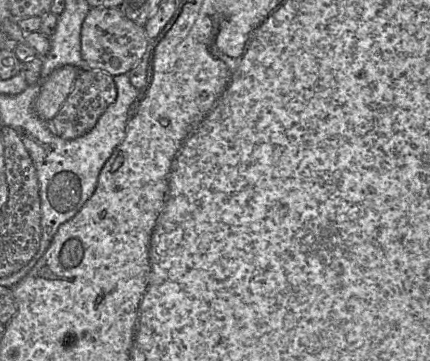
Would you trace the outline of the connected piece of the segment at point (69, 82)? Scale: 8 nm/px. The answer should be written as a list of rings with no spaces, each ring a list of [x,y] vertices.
[[[65,65],[49,75],[34,102],[34,110],[41,119],[49,122],[56,116],[80,72],[75,66]]]

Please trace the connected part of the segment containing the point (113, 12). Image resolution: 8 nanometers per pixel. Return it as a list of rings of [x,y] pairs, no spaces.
[[[92,7],[81,27],[81,55],[89,69],[100,69],[112,77],[129,72],[150,48],[145,28],[129,20],[119,7]]]

